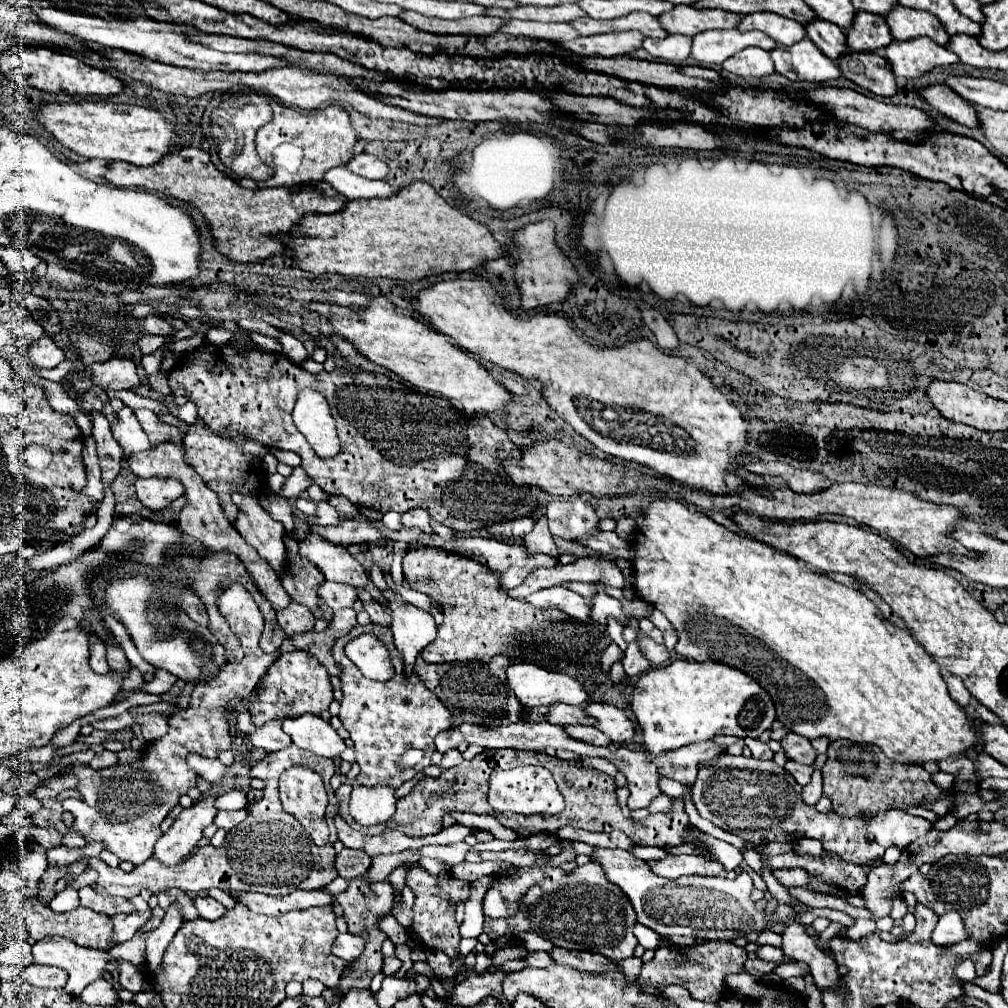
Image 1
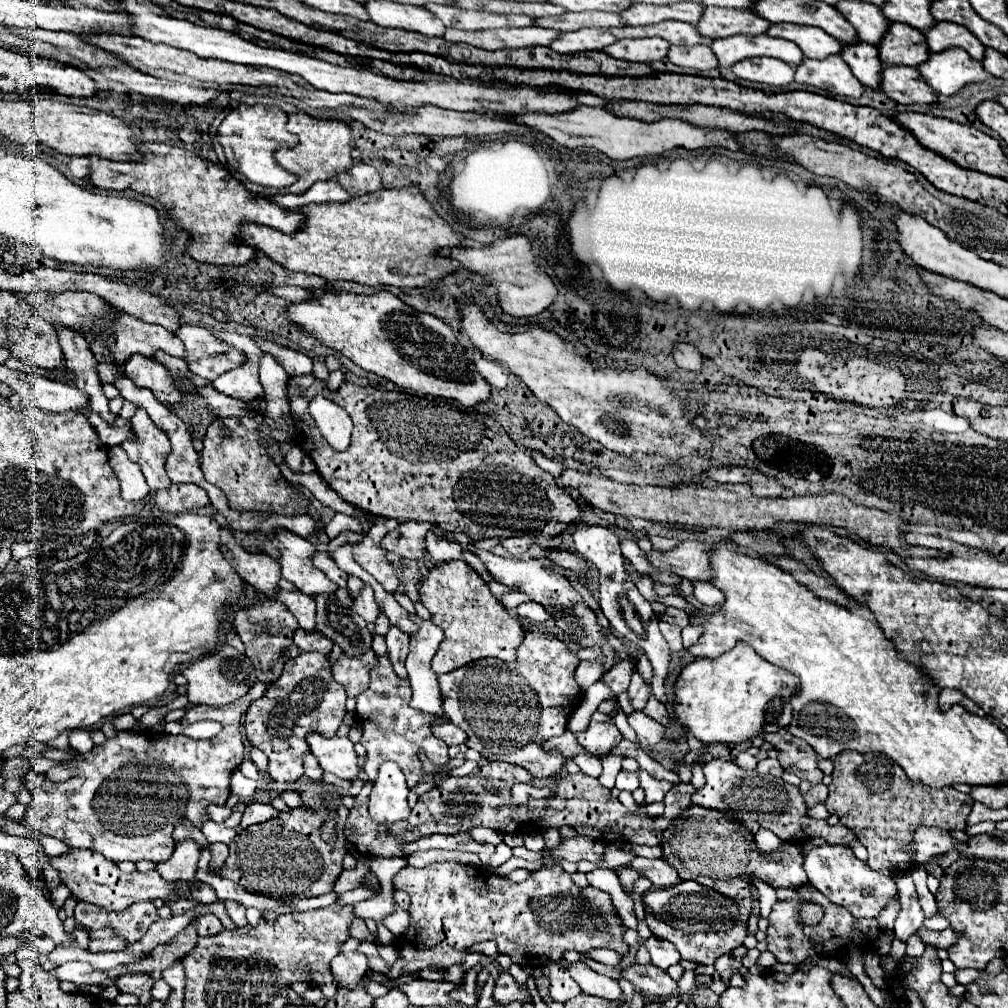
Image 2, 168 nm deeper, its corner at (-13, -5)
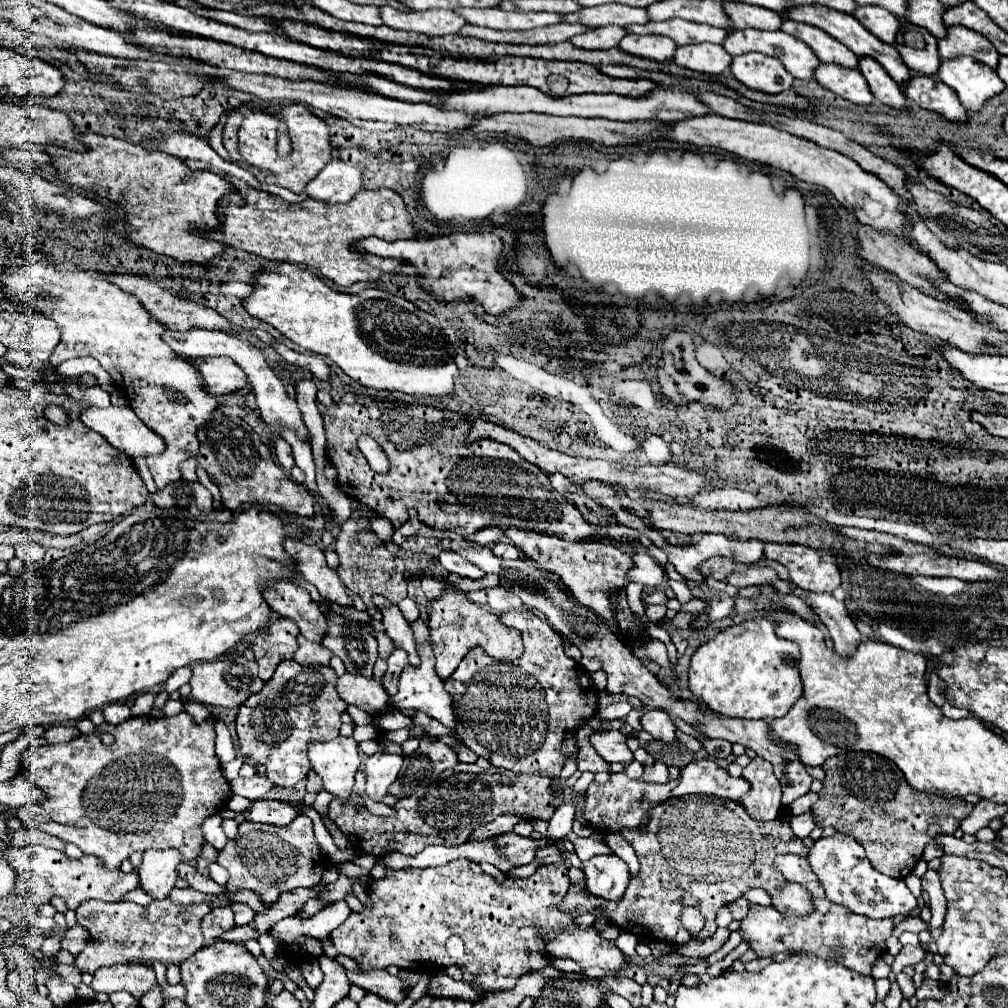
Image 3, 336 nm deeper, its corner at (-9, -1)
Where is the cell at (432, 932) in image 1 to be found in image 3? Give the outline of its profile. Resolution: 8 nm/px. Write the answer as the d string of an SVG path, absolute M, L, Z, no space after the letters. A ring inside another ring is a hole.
M464 858L452 860L440 868L388 870L386 878L374 880L372 890L368 890L372 908L364 908L362 914L352 912L336 930L332 930L330 940L338 954L354 958L362 970L386 968L390 964L396 964L402 970L412 970L412 962L418 962L418 968L428 964L436 968L450 966L450 956L444 948L444 942L450 934L458 934L466 944L466 954L462 960L452 960L452 964L458 964L464 970L464 980L478 982L480 988L488 992L512 990L516 980L530 972L530 952L554 958L570 958L582 968L598 966L602 970L620 972L624 968L624 956L614 946L614 942L604 940L592 926L578 926L574 916L558 912L558 900L566 896L566 888L570 888L570 880L568 868L562 862L538 866L530 878L506 878L504 882L496 882L496 878L482 872L476 862Z

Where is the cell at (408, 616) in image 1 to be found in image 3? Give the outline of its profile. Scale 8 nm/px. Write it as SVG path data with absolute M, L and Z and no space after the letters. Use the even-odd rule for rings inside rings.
M416 620L412 624L412 630L414 630L414 638L416 638L416 644L418 644L418 656L420 656L420 666L406 666L402 670L402 676L400 676L400 690L396 692L396 696L392 696L392 706L396 706L398 710L420 710L436 720L440 720L444 726L448 728L456 728L456 716L454 716L454 710L452 710L452 698L450 694L444 690L444 684L440 680L440 676L436 674L434 670L434 654L432 654L432 648L430 648L430 628L424 620Z

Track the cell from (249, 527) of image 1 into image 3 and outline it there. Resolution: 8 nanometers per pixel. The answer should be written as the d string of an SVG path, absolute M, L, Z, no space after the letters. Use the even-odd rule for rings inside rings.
M286 538L284 550L294 558L294 566L304 576L304 580L314 584L324 600L352 606L352 600L346 596L338 574L326 566L324 552L318 546Z

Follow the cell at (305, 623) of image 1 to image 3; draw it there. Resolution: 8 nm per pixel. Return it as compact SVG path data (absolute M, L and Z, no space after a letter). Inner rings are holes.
M298 636L298 650L294 654L294 660L300 664L328 664L332 658L332 652L324 648L320 642L310 642L304 636Z

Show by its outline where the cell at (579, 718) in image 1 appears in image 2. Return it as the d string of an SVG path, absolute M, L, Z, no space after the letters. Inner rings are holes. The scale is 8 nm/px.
M590 722L590 728L584 734L578 734L578 742L590 750L594 756L606 756L610 754L618 742L622 740L620 730L614 726L614 722L600 724L600 722Z

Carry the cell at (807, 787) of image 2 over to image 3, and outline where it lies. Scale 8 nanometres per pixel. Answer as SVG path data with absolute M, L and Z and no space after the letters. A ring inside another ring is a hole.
M808 792L806 796L800 796L794 804L790 804L790 812L792 814L804 814L812 808L812 804L818 800L818 794L816 792Z

